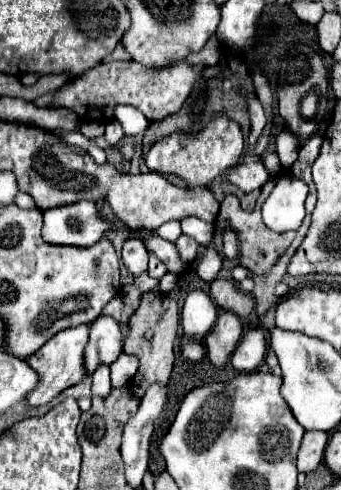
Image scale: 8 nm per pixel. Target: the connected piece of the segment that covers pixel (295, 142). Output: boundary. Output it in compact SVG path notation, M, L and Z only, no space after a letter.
M283 130L283 132L277 136L277 156L279 156L279 160L281 160L281 166L289 168L289 166L295 162L297 150L299 150L299 138L293 136L291 132Z

